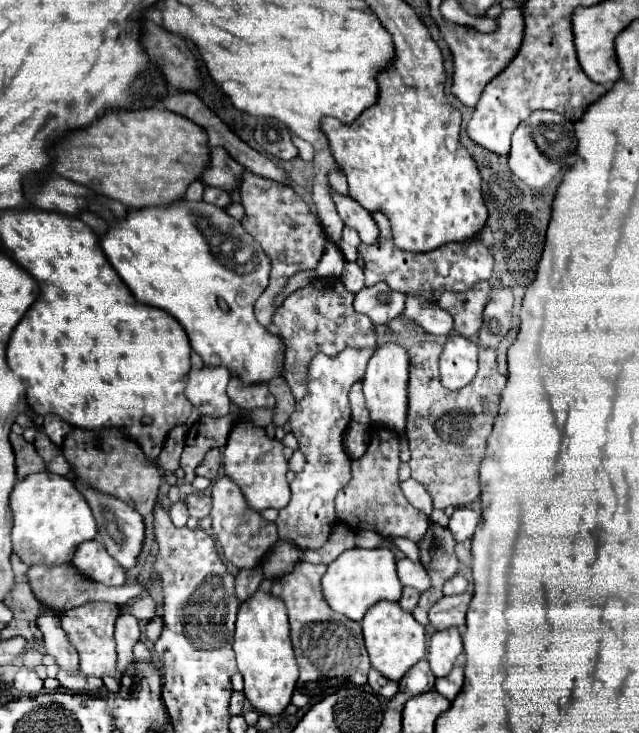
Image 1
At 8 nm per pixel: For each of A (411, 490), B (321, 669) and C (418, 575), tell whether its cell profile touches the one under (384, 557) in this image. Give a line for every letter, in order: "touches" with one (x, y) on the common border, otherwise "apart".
A: apart
B: touches (329, 605)
C: touches (397, 574)

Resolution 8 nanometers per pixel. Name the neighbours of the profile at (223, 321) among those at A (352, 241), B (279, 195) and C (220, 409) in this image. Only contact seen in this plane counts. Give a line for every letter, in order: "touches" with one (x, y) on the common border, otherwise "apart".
A: apart
B: touches (268, 274)
C: touches (220, 364)

